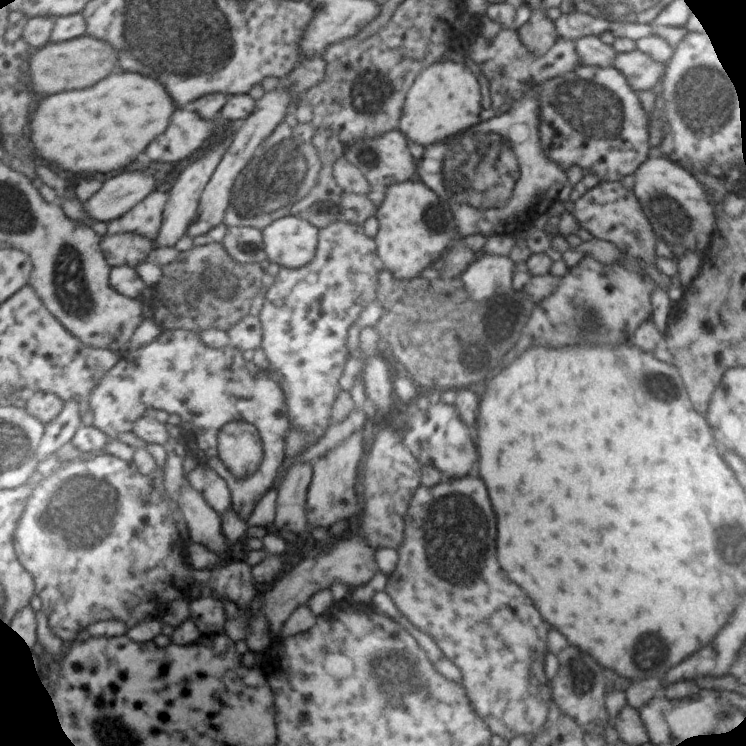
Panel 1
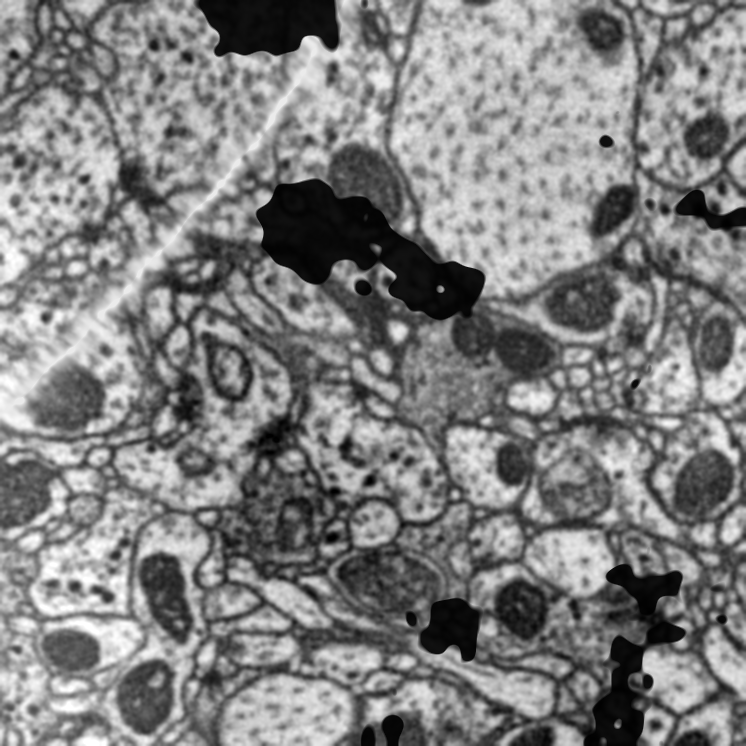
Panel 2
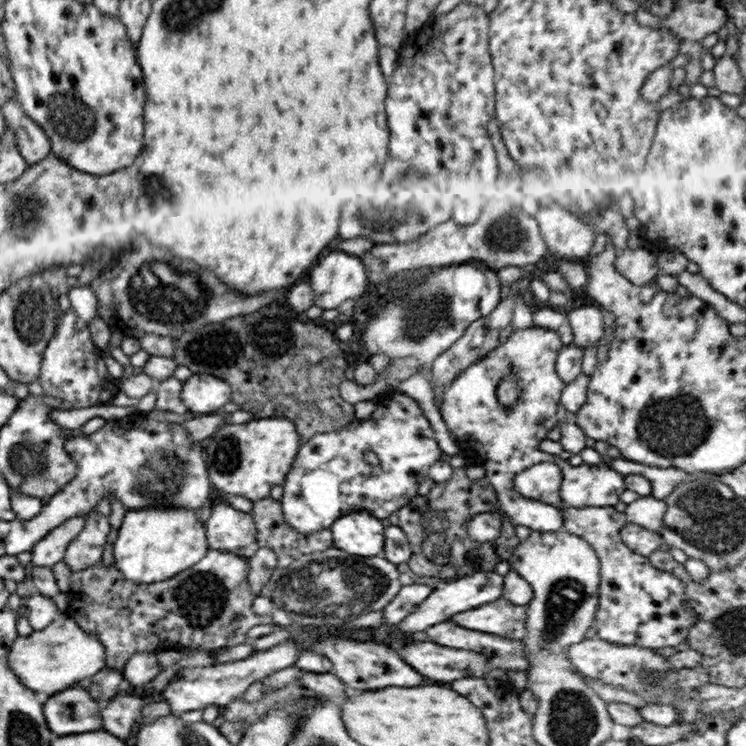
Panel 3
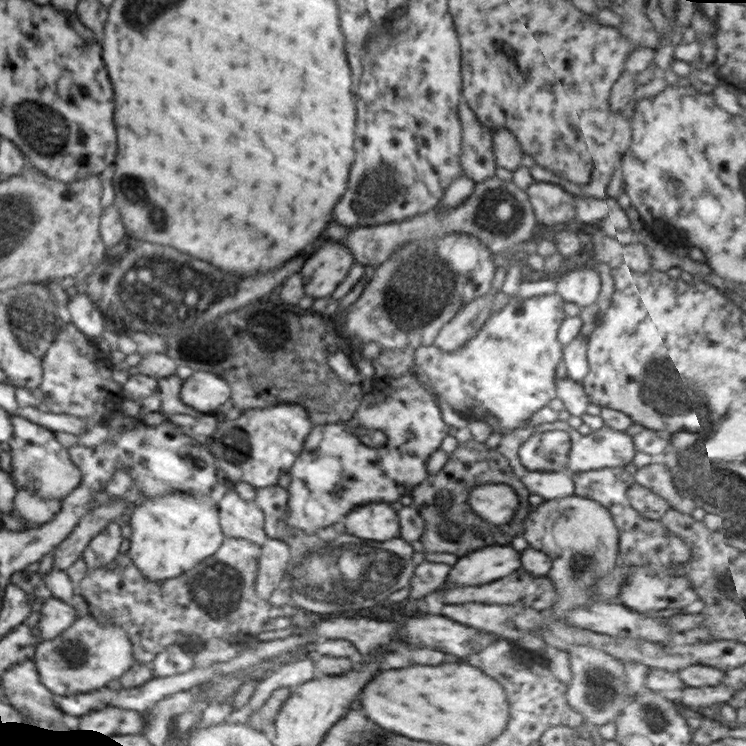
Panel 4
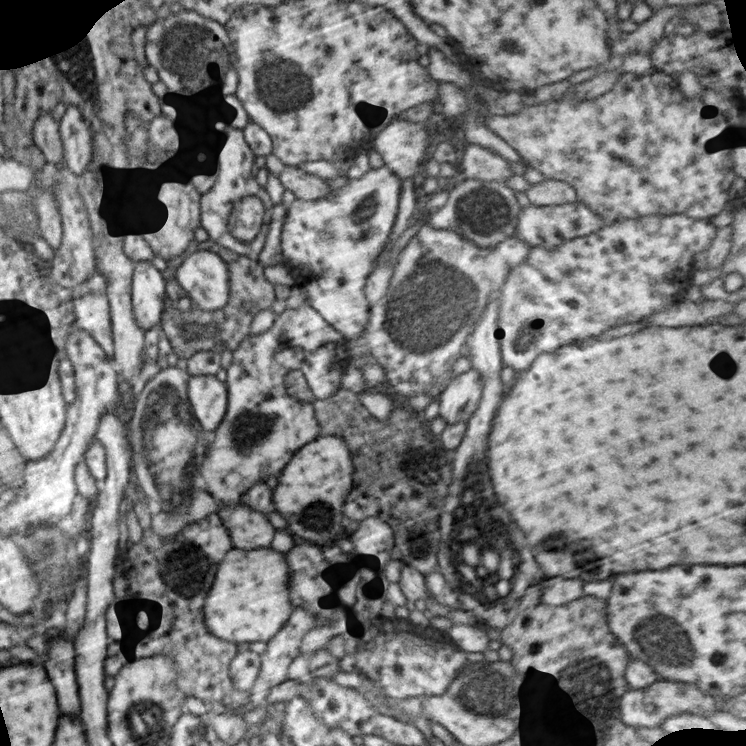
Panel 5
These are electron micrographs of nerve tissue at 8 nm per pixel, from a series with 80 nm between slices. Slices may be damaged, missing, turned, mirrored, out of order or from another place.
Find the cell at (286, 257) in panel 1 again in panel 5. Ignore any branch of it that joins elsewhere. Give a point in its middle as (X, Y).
(208, 397)

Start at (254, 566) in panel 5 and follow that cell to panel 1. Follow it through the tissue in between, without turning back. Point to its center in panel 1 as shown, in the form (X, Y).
(444, 99)

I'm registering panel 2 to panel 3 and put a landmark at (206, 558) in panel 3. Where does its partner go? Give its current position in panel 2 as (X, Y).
(522, 563)

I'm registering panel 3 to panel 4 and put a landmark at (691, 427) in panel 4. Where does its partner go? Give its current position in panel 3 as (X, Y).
(684, 468)

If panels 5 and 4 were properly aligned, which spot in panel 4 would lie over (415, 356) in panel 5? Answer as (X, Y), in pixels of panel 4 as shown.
(374, 313)

